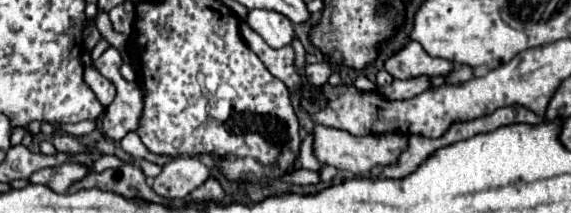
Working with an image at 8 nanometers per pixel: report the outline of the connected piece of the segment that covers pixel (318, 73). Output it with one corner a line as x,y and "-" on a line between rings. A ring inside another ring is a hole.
315,63
315,65
307,65
305,69
305,77
307,77
307,83
313,85
315,89
321,89
327,79
331,75
331,67
327,63

